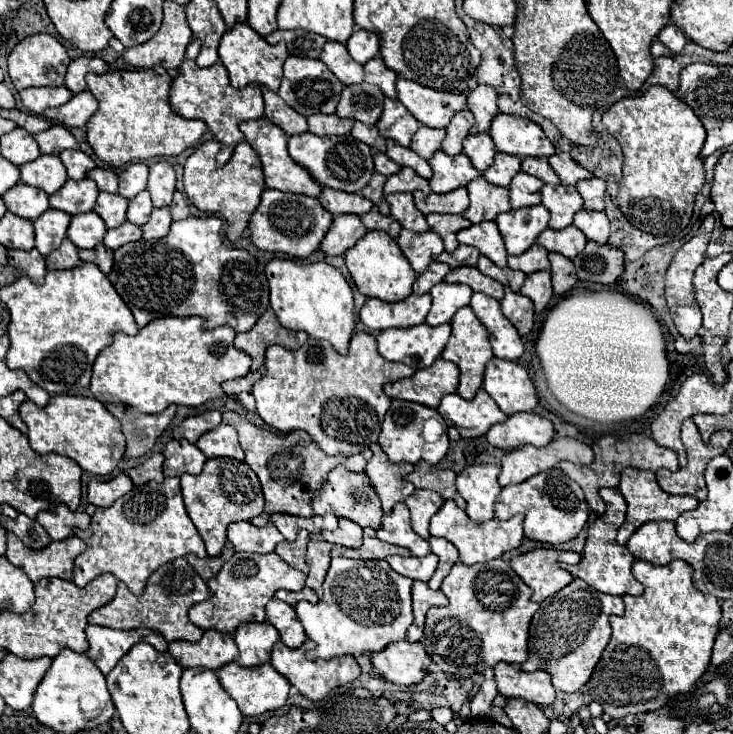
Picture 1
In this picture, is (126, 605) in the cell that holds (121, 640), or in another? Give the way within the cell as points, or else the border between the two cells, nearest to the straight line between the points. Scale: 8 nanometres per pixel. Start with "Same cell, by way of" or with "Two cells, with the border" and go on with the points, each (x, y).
Two cells, with the border (88, 624), (101, 627), (110, 627), (111, 629), (116, 630), (135, 630), (140, 628), (150, 629), (151, 631), (160, 633), (168, 642)

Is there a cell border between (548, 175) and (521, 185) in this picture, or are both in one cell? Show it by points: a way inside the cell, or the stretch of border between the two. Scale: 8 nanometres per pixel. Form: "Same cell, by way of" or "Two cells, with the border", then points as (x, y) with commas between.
Two cells, with the border (522, 170), (525, 173), (529, 173), (529, 175), (532, 175), (533, 177), (538, 177), (541, 181), (543, 181), (544, 184)

